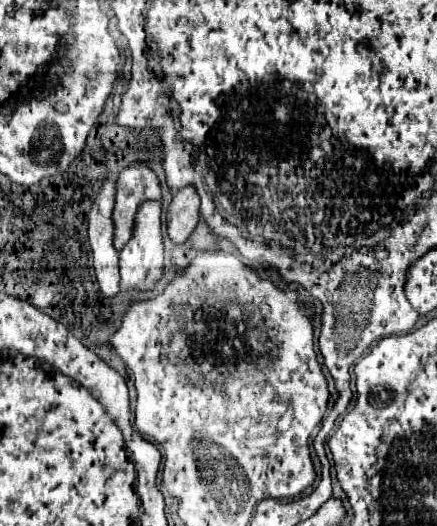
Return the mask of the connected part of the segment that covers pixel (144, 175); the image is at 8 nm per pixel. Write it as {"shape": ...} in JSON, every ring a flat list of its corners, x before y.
{"shape":[[131,165,121,171,117,179,117,193,115,193,115,209,113,209,113,223,115,223,115,237,113,245,121,251,129,237,133,235,135,213,139,205,145,201,161,201,161,187,155,173,143,165]]}

